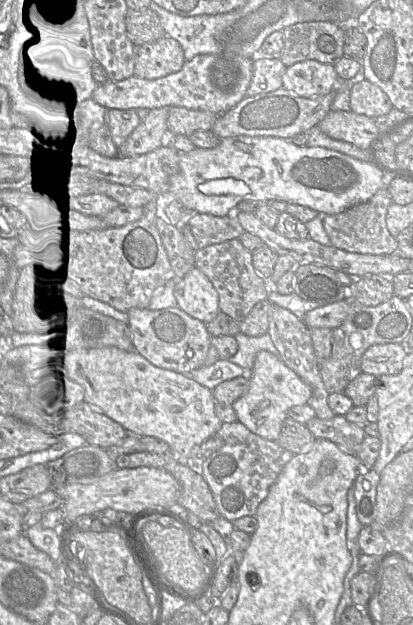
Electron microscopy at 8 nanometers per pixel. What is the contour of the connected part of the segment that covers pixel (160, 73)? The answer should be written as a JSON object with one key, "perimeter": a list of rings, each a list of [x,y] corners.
{"perimeter":[[[164,35],[157,41],[136,48],[134,76],[158,79],[180,71],[185,61],[178,41]]]}

